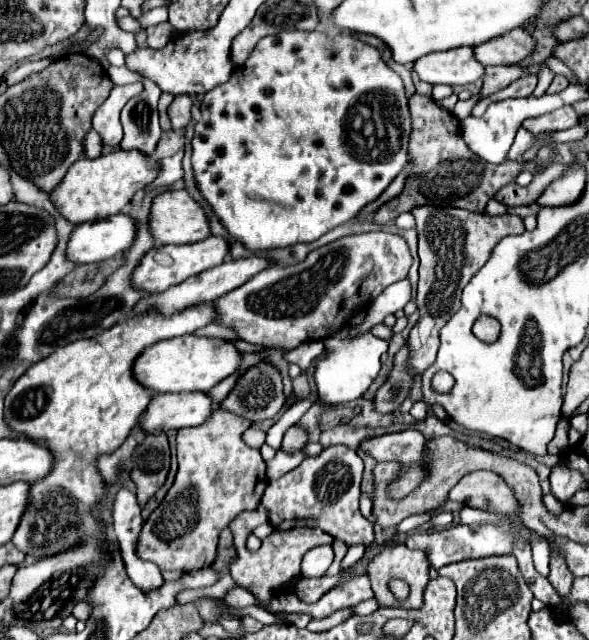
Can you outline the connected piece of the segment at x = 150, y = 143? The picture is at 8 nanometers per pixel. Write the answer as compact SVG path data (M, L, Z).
M143 82L143 90L133 96L121 110L123 124L123 150L139 150L145 156L153 156L161 138L157 100L161 90L151 82Z

